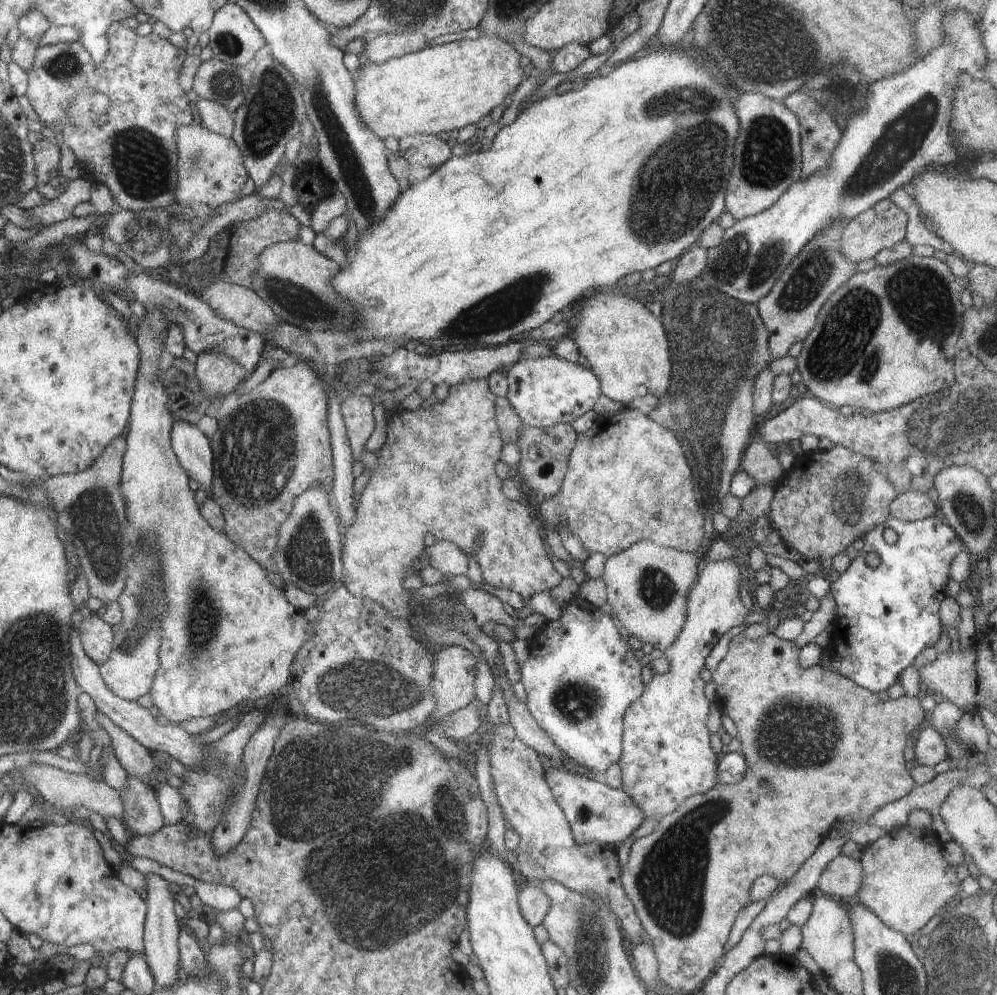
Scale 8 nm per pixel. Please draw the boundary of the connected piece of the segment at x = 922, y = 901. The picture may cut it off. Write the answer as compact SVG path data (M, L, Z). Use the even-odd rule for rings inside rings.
M906 824L886 832L866 846L859 858L863 875L856 901L874 912L888 928L916 937L916 932L958 894L962 884L956 877L956 867L942 857L943 846L931 828L918 830Z

